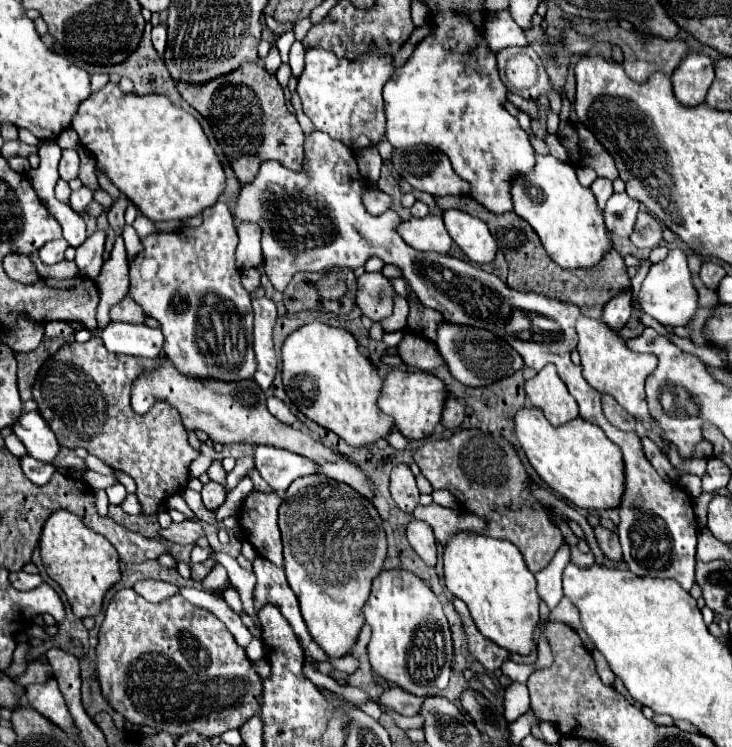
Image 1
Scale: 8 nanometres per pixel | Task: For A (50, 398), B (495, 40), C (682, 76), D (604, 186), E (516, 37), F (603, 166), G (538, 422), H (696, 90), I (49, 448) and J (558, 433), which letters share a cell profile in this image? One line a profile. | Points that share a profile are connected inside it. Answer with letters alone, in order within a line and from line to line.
A
B E
C H
D
F
G J
I

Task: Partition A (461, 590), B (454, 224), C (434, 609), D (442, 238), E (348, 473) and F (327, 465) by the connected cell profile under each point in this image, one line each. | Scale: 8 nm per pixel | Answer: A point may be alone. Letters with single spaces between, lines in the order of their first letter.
A
B
C
D
E F

